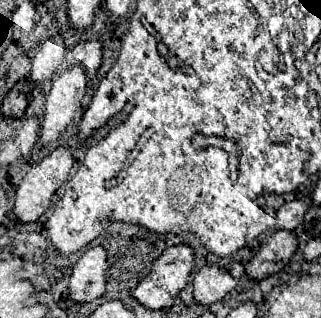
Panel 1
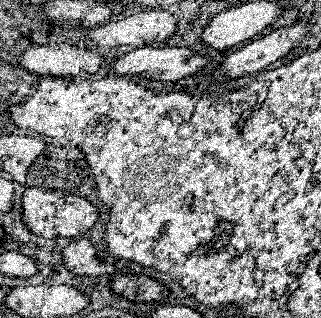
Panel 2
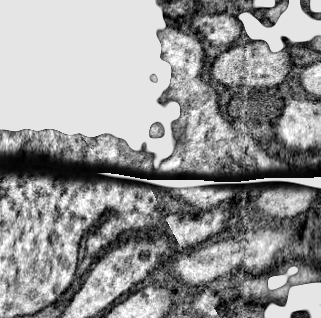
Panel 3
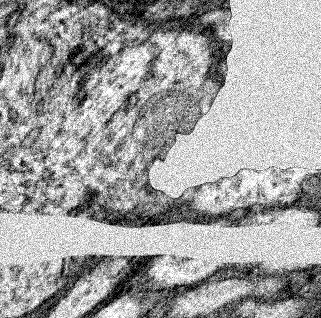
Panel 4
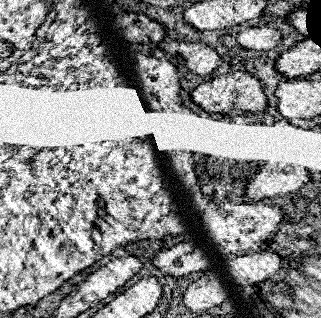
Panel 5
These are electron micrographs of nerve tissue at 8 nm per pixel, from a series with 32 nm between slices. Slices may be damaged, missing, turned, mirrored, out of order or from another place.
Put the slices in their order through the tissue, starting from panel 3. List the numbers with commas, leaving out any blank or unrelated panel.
3, 4, 2, 5, 1

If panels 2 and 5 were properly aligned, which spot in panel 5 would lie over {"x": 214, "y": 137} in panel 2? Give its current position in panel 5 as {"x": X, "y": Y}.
{"x": 127, "y": 196}

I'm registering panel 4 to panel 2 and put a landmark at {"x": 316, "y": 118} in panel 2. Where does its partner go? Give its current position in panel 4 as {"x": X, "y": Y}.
{"x": 15, "y": 203}

